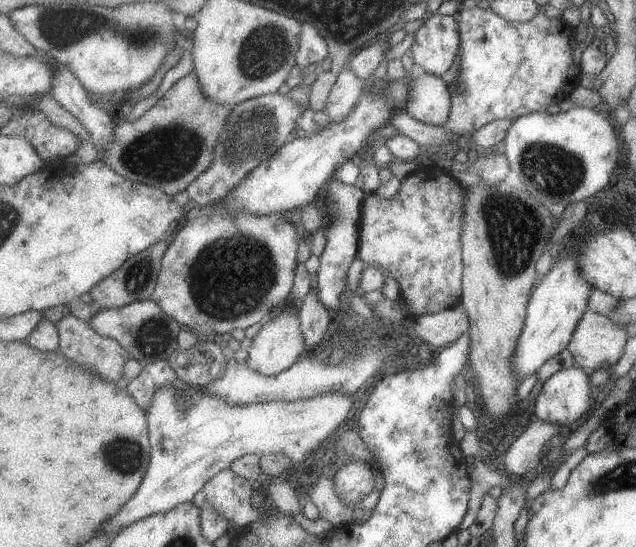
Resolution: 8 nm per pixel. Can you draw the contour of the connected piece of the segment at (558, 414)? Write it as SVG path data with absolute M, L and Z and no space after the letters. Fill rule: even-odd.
M577 366L565 368L549 378L534 403L534 417L545 423L557 424L571 430L588 415L591 407L591 381L585 371Z

